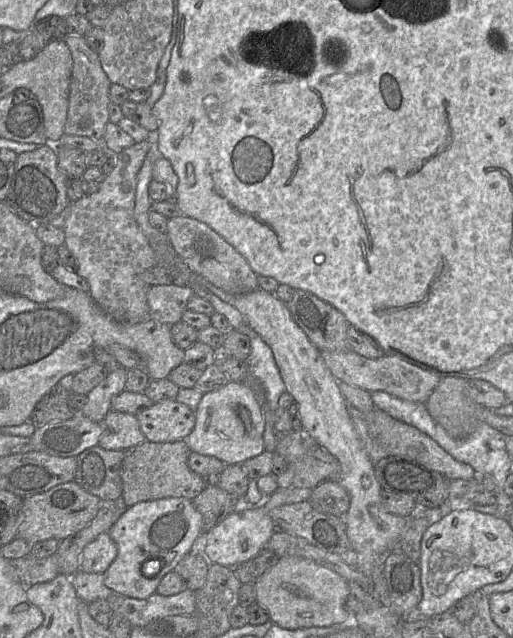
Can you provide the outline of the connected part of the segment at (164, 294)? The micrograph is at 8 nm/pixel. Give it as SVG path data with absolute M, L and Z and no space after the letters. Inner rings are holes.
M175 282L168 285L151 286L147 292L149 318L172 326L182 321L187 303L194 295L191 288Z

